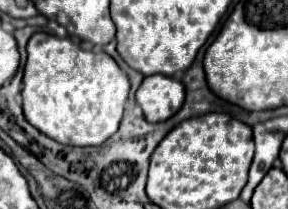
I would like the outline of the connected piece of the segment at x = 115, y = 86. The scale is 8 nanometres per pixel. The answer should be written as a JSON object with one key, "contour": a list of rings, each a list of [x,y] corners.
{"contour":[[[35,33],[27,43],[27,65],[23,75],[23,113],[25,119],[47,137],[63,145],[103,145],[121,123],[123,107],[129,95],[129,79],[111,55],[85,51],[73,39],[59,39],[47,33]]]}

